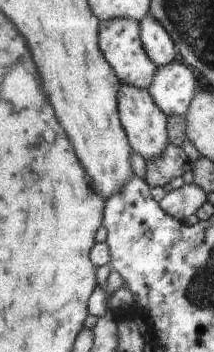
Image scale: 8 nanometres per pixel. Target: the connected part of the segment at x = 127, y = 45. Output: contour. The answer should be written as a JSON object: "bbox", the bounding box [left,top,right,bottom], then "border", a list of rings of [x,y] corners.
{"bbox":[102,18,158,89],"border":[[[114,18],[102,22],[102,54],[110,58],[110,66],[114,66],[121,84],[148,89],[157,74],[158,66],[146,54],[142,44],[140,23],[132,18]]]}

